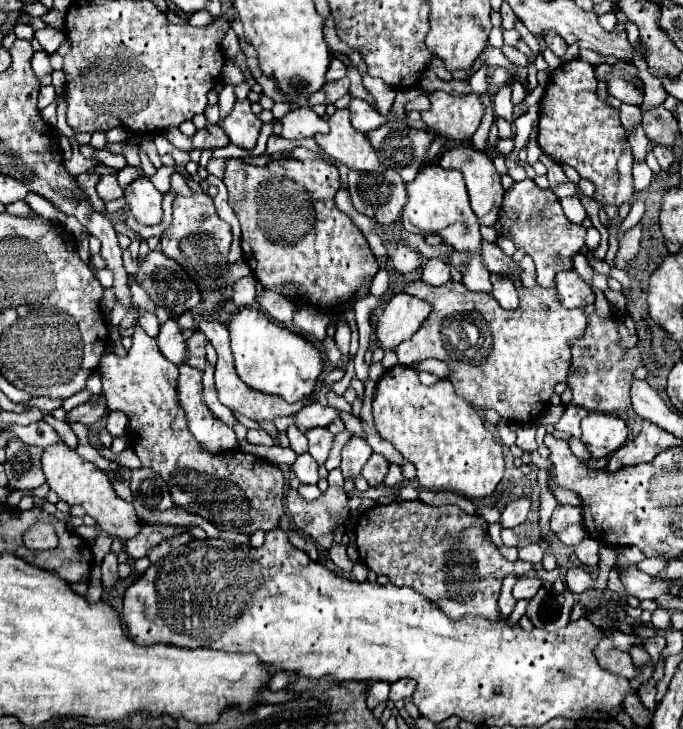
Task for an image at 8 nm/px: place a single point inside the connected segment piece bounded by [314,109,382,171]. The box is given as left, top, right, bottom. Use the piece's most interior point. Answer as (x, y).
(343, 143)

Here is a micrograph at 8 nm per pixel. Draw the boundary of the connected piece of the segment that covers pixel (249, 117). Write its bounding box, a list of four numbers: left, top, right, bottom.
[224,101,260,149]

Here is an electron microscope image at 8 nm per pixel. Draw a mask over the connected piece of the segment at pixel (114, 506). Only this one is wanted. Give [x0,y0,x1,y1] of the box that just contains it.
[42,443,144,541]

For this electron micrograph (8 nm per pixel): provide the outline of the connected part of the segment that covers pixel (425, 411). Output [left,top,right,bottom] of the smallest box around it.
[372,365,504,499]

